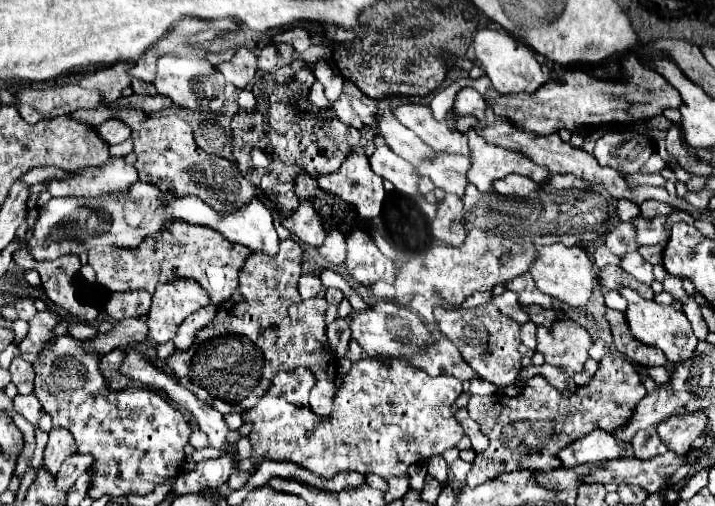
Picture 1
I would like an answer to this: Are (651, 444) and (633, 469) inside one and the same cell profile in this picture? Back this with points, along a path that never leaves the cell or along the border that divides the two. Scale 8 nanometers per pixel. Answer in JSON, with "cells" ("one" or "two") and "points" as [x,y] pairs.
{"cells":"two","points":[[633,457],[640,460],[649,460],[653,457],[665,454],[669,451]]}

